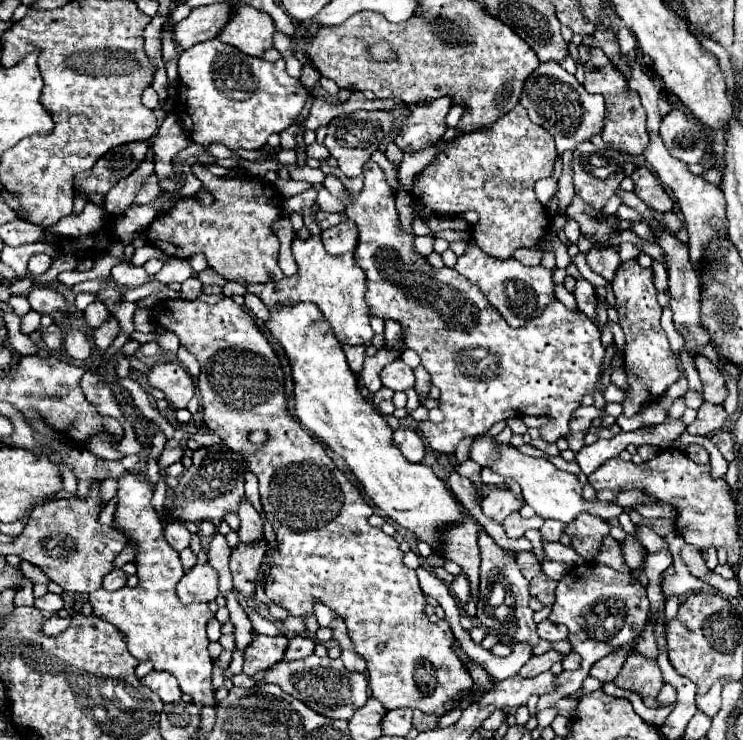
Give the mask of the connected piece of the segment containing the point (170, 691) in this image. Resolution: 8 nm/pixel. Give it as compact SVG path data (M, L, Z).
M151 671L149 675L145 675L141 679L143 685L147 685L151 691L155 691L163 703L171 703L171 701L179 701L181 699L181 691L177 685L177 679L171 673L165 671Z

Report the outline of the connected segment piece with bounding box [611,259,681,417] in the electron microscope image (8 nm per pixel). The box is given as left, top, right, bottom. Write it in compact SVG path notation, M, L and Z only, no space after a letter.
M635 259L621 263L615 279L611 281L615 293L615 309L619 313L619 325L625 333L625 371L627 387L623 401L623 415L633 417L647 403L655 403L673 383L679 381L681 371L677 367L677 357L669 347L669 339L661 329L661 305L657 303L657 289L653 285L653 271L643 269Z

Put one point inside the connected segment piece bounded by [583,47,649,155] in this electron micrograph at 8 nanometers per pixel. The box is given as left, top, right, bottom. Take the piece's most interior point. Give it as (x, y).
(624, 130)

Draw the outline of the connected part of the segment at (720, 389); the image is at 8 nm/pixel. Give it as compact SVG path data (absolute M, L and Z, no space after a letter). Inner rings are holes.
M697 355L695 365L703 383L703 399L711 403L723 403L727 391L725 391L725 381L721 371L705 355Z

